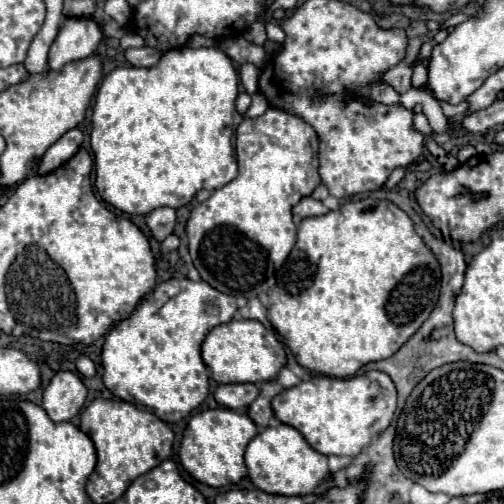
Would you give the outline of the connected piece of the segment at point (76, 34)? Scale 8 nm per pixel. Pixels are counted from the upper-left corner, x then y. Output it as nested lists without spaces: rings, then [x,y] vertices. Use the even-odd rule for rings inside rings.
[[[66,18],[50,48],[48,66],[60,70],[72,60],[84,60],[98,50],[100,42],[102,32],[92,18]]]

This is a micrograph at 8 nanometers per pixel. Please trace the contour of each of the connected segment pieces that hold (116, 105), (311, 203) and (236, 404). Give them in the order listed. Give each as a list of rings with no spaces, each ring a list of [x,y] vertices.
[[[172,48],[150,68],[112,70],[98,88],[92,114],[96,190],[102,200],[126,214],[148,214],[158,206],[186,206],[198,190],[228,184],[238,174],[232,124],[238,94],[238,72],[220,48]]]
[[[308,196],[308,198],[300,200],[300,202],[294,206],[292,212],[294,212],[294,222],[300,224],[300,220],[304,220],[304,218],[308,218],[308,216],[322,216],[322,214],[326,214],[328,208],[326,208],[320,200],[314,200],[312,196]]]
[[[220,384],[216,388],[216,402],[230,410],[242,410],[250,406],[258,394],[256,384]]]

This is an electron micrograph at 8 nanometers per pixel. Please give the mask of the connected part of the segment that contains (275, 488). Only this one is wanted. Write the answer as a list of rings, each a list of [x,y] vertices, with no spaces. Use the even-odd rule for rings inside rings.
[[[286,424],[266,428],[264,432],[256,434],[246,446],[244,460],[252,484],[268,494],[308,496],[314,494],[324,478],[328,478],[328,458],[316,452],[296,428]]]

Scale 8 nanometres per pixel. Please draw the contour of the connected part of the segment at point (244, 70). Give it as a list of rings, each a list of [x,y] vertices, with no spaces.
[[[254,64],[240,66],[240,80],[248,94],[254,94],[254,90],[258,90],[258,76],[260,76],[260,68],[256,68]]]

